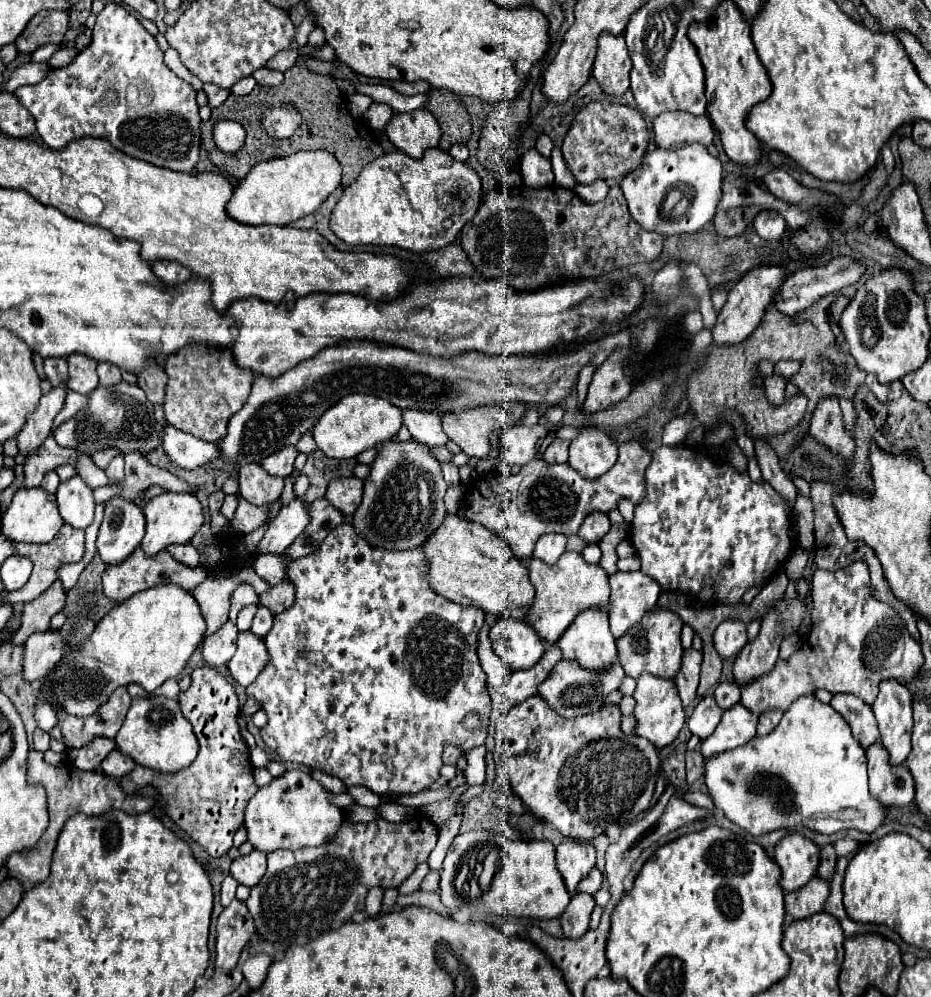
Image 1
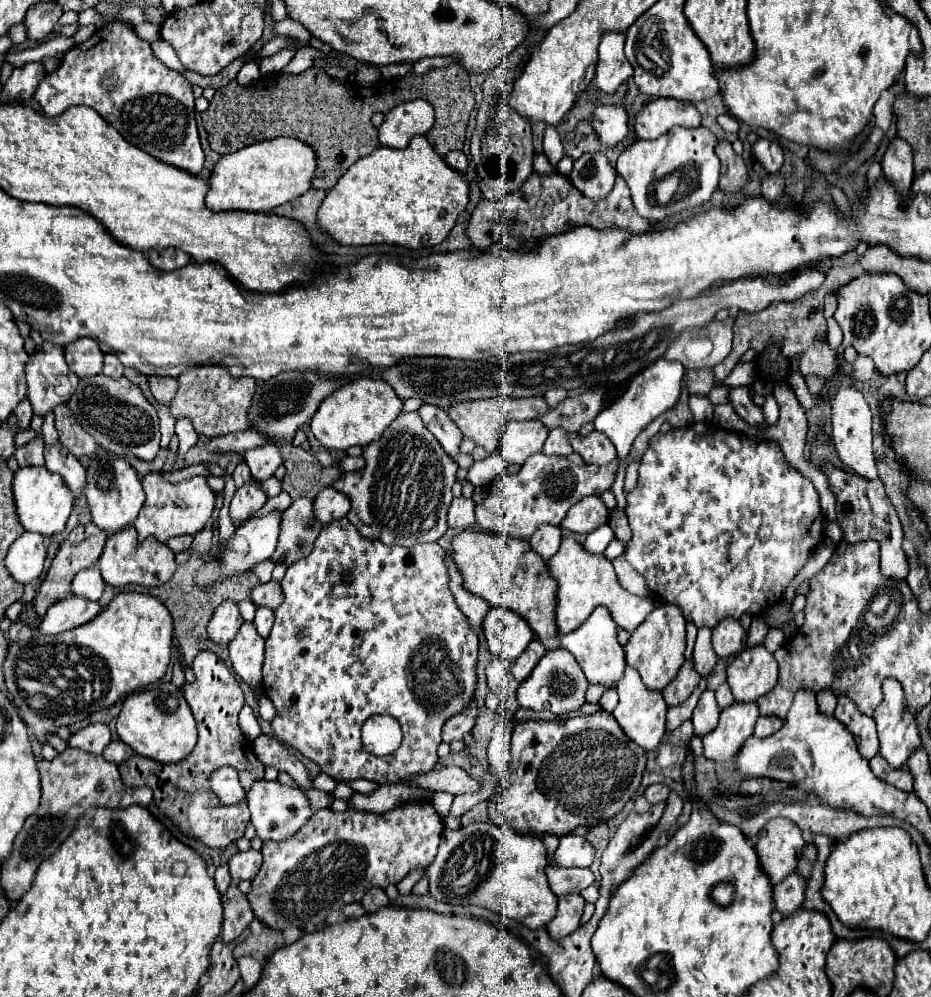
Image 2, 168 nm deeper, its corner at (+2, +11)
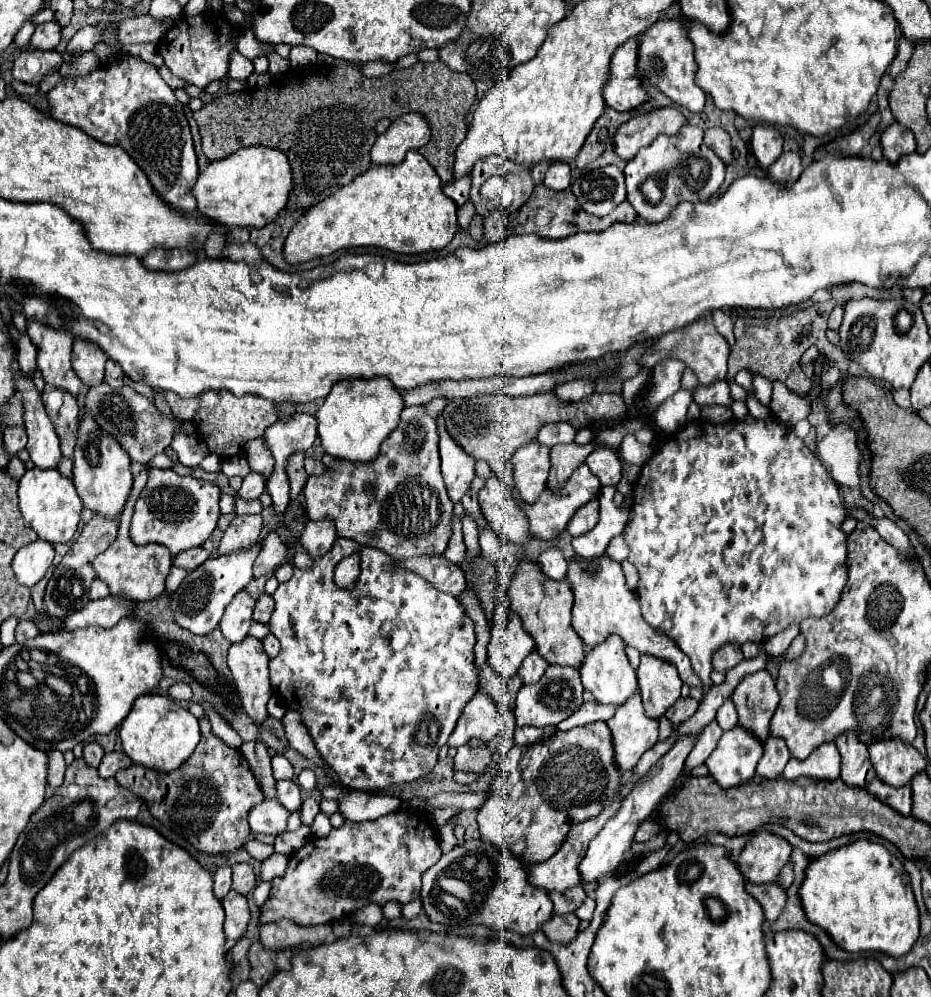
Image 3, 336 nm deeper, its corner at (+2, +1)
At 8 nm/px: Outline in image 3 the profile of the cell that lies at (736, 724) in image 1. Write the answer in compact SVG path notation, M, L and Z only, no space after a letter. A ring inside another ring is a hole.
M736 726L722 734L706 766L720 786L740 786L756 774L760 754L764 754L762 744L750 732Z

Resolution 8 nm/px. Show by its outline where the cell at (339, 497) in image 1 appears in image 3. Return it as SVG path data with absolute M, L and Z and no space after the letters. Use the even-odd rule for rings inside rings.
M320 520L320 522L306 522L306 528L300 536L300 544L302 548L316 560L320 556L324 556L332 544L336 540L336 528L332 524L332 520Z

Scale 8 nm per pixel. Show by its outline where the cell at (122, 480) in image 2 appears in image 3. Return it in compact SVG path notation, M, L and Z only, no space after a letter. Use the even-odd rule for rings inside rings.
M84 394L76 396L80 406L80 424L76 432L76 446L74 446L74 468L72 468L72 482L78 490L78 496L84 502L84 508L98 516L116 518L124 510L124 504L128 500L130 488L132 488L132 472L130 472L130 458L128 452L118 442L112 442L96 422L92 422L92 416L84 410Z

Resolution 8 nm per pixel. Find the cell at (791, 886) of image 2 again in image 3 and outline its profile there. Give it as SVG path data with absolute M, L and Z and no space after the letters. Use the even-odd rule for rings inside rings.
M744 880L744 886L746 886L746 892L756 898L764 910L764 918L768 922L776 920L782 910L784 910L784 904L786 904L786 892L778 886L778 884L752 884L748 880Z

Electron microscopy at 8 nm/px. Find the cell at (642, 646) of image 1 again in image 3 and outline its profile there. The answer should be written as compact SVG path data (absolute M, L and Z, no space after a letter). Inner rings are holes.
M642 656L636 674L646 714L658 720L680 698L682 680L672 664L652 656Z

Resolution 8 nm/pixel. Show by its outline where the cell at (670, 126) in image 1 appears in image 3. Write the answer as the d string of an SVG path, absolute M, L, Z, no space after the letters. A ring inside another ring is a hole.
M674 106L646 112L624 122L614 134L614 152L622 160L632 160L640 148L650 146L650 142L660 134L678 134L686 118Z

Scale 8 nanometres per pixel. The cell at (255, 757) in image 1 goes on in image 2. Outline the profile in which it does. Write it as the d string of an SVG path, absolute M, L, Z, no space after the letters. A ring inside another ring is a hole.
M262 734L252 742L252 746L264 766L274 766L276 770L288 772L300 788L314 788L314 780L304 764L280 740L270 734Z

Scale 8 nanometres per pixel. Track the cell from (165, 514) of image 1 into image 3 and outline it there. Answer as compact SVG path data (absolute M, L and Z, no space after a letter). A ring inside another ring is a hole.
M150 468L146 488L134 506L130 538L136 544L164 544L174 556L202 546L214 532L220 518L220 496L222 490L212 482L204 482L194 476L180 476L174 470Z

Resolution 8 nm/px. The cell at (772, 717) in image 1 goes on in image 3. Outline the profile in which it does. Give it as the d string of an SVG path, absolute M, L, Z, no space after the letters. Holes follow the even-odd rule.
M770 736L764 744L764 756L758 764L758 774L768 780L778 778L788 760L790 760L790 750L788 750L786 742L782 738Z

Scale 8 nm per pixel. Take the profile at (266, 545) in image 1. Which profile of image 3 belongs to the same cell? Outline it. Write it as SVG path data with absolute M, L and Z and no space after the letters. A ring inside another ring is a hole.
M256 544L250 550L242 550L228 556L210 556L204 566L198 566L196 570L188 572L184 582L178 586L178 590L170 596L170 608L174 614L174 622L192 634L208 634L212 632L224 614L224 608L232 602L232 598L248 586L252 576L254 560L260 552L260 544Z

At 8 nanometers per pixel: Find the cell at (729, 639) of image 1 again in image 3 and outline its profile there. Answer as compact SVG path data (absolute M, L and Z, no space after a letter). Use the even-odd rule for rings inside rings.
M724 644L720 646L714 654L712 654L712 668L718 672L726 672L730 668L734 668L738 662L742 662L742 650L736 644Z

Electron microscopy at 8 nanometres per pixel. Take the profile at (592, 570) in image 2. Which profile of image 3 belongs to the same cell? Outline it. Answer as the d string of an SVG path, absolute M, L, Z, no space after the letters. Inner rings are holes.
M600 556L598 560L594 560L594 564L600 564L600 570L596 570L596 574L586 570L586 562L572 560L570 568L568 568L568 578L566 578L572 584L574 594L576 594L576 604L572 608L572 616L574 616L572 624L574 624L574 630L578 632L578 636L584 640L586 648L590 650L592 646L598 646L610 634L616 634L624 640L626 646L636 648L640 654L656 656L660 660L674 664L678 668L682 682L688 684L690 688L704 688L704 684L700 682L700 678L696 676L696 672L690 666L690 658L676 646L676 642L672 642L668 636L652 630L652 626L648 626L648 622L644 622L644 618L640 614L640 604L638 604L636 592L626 586L620 564L612 562L608 556Z

